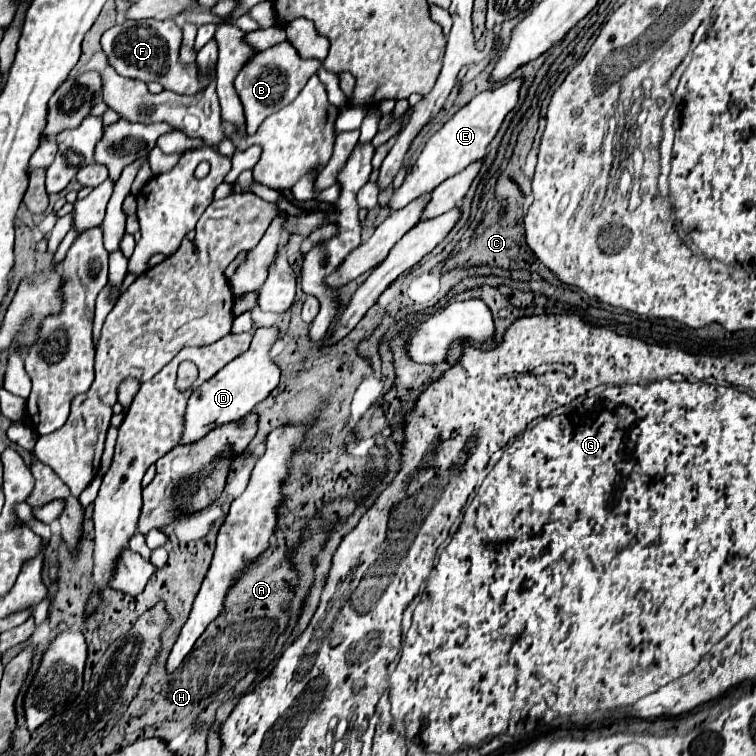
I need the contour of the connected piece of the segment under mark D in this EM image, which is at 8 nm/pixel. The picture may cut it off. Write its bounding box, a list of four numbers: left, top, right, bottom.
[180,327,280,445]

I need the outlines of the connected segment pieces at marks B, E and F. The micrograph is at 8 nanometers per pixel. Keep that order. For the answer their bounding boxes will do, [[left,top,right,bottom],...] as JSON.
[[234,41,320,135],[386,79,522,211],[102,19,208,95]]

